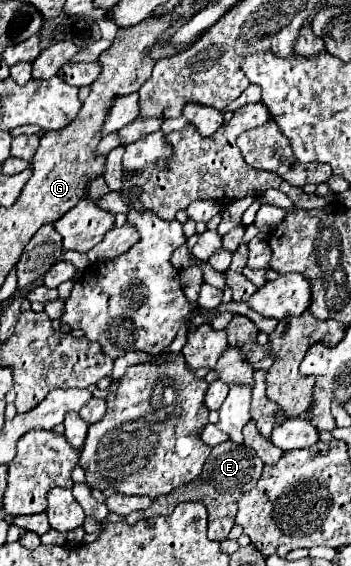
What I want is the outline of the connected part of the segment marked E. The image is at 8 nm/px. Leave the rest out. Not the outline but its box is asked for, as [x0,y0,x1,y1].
[126,442,263,540]

